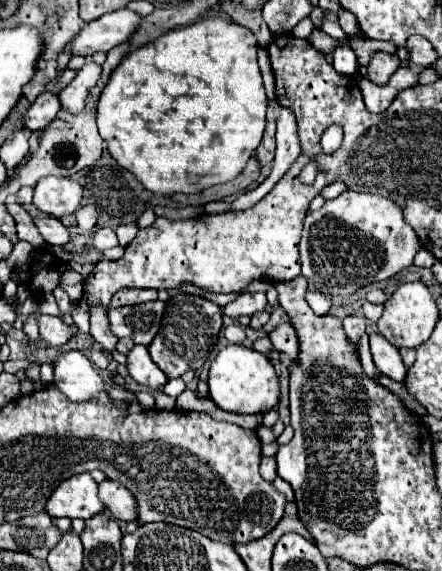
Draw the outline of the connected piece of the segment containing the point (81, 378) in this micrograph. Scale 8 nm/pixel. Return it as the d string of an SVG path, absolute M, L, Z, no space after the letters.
M77 350L61 354L55 360L53 368L55 368L55 386L71 402L87 402L107 392L105 380L97 374L93 362Z

